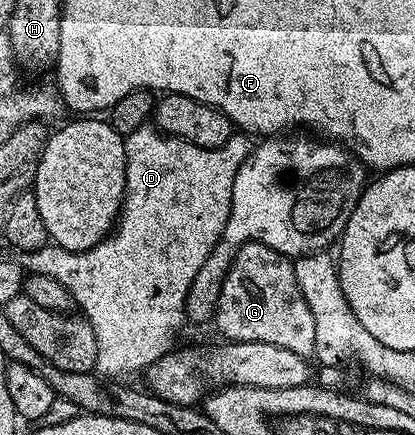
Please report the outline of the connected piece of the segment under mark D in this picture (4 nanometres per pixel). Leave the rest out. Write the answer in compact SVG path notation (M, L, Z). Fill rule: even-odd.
M151 124L143 125L138 131L127 134L124 137L124 150L126 151L126 191L124 192L124 204L121 208L119 218L114 226L114 231L109 233L103 241L99 241L94 247L90 247L85 253L71 253L62 248L61 245L49 243L42 246L41 249L34 253L27 254L26 269L28 273L41 273L42 275L50 275L50 279L58 279L58 283L62 283L62 287L66 287L66 291L70 291L73 302L80 305L79 312L84 320L92 324L94 331L94 339L98 343L98 351L96 352L95 372L101 378L105 379L124 379L127 373L136 373L147 370L158 359L162 359L177 344L176 332L180 329L180 324L185 324L186 295L190 291L190 283L194 283L194 275L198 275L198 267L202 267L202 263L206 263L206 259L210 255L210 251L220 241L220 236L224 234L226 227L226 219L230 215L230 207L232 206L232 188L234 187L234 179L238 175L238 171L242 167L242 163L252 152L253 142L248 142L249 138L244 135L233 135L221 149L207 149L206 147L198 147L189 141L183 141L177 137L169 137L167 133L160 132L159 129Z

